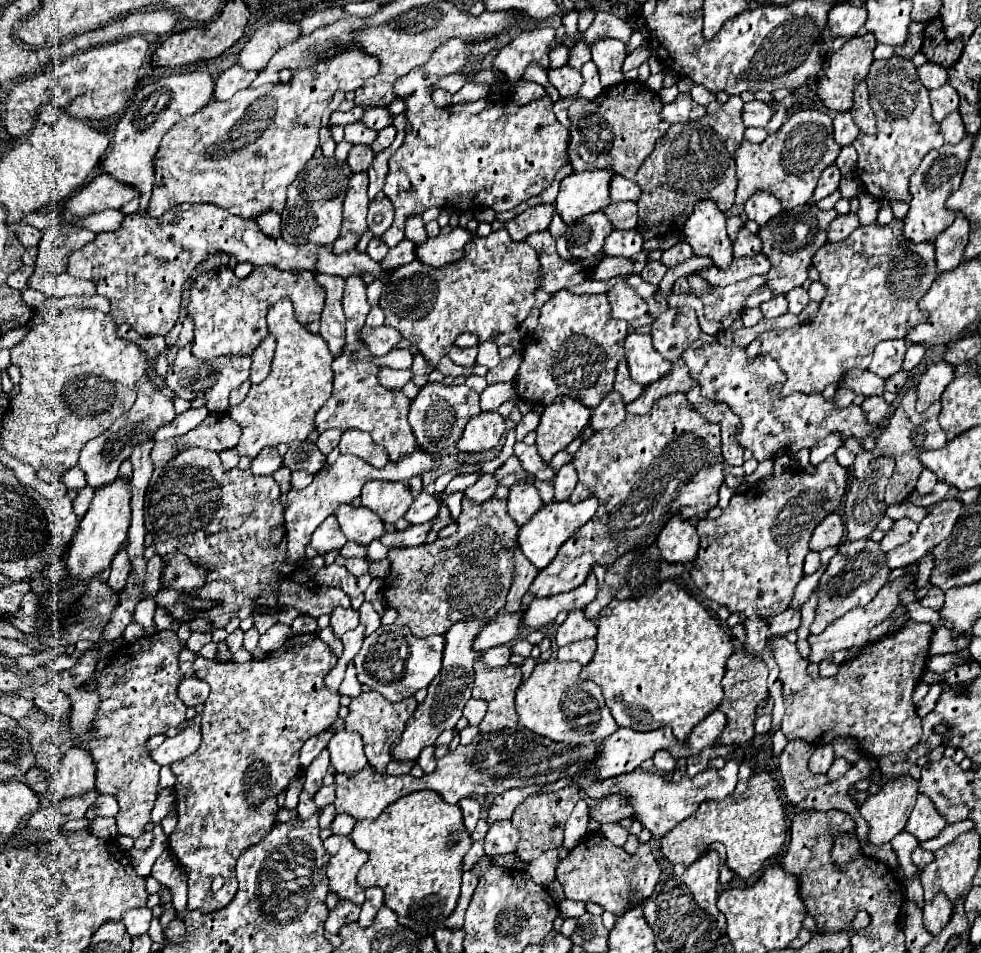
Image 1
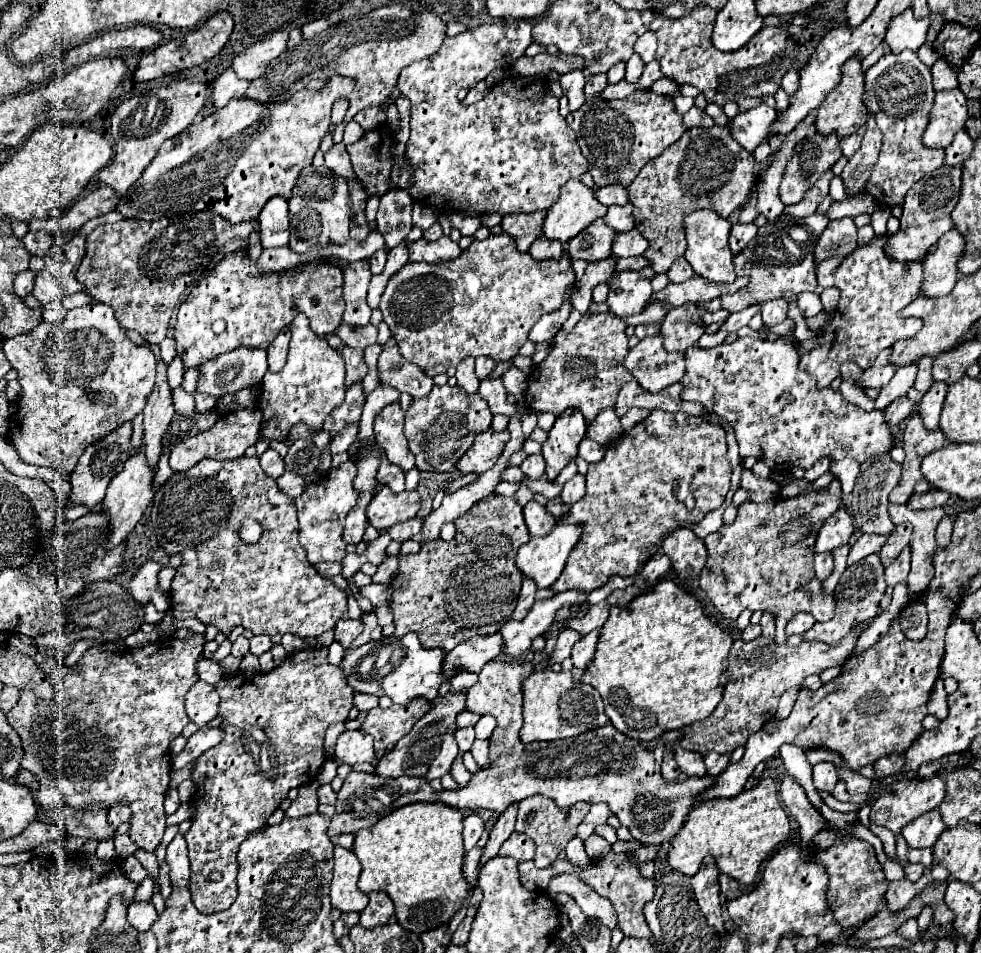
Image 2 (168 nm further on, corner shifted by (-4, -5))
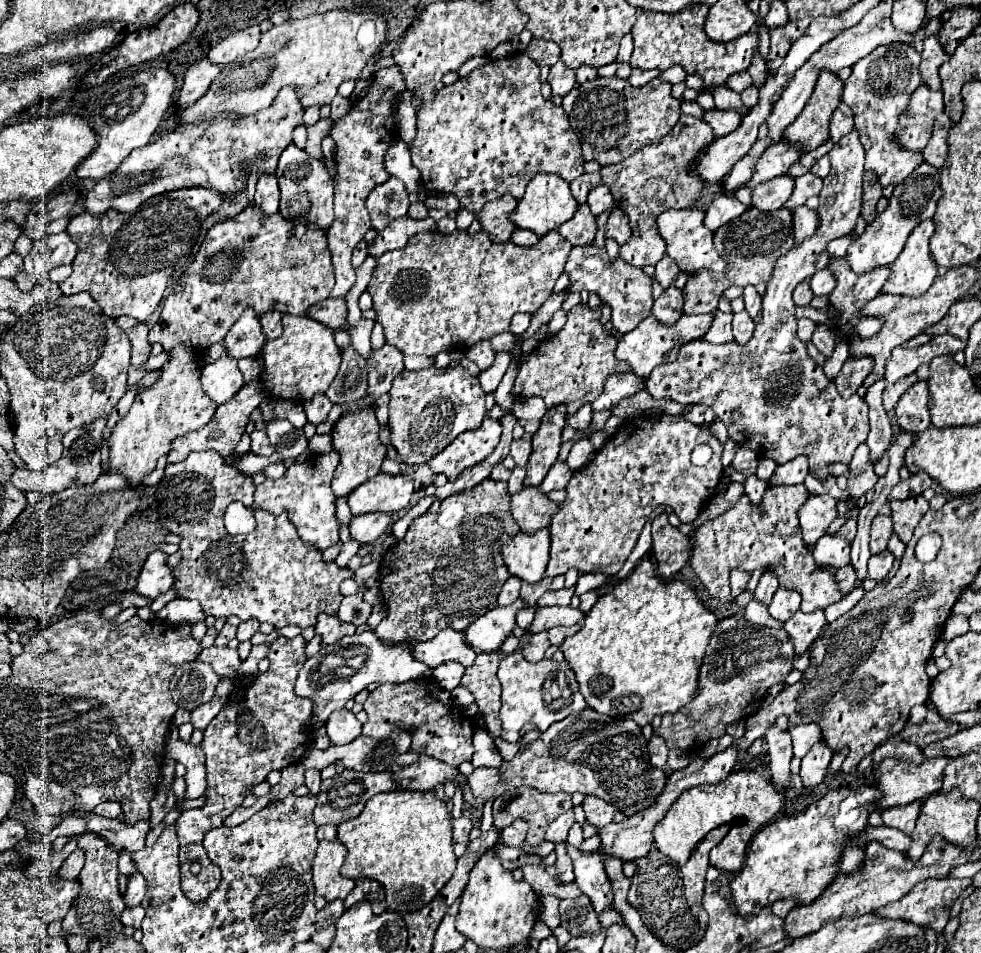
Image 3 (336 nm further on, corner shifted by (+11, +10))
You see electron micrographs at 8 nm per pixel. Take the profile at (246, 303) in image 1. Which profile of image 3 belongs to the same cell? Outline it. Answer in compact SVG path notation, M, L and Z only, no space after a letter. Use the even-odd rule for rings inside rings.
M249 204L241 214L217 222L207 232L193 264L183 272L175 292L165 300L161 318L149 332L149 342L163 344L165 352L187 340L197 348L209 348L211 344L225 338L225 332L229 332L229 328L239 320L247 306L253 306L257 316L265 314L267 310L279 310L283 314L305 314L309 306L325 300L331 294L333 284L335 274L325 230L317 228L315 224L297 224L293 220L285 220L279 212L265 216L255 204ZM227 258L239 258L239 264L233 272L227 270Z

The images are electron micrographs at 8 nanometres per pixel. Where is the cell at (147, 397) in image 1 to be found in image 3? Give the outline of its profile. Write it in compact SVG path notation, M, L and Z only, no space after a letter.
M105 418L95 420L87 428L73 428L67 436L63 436L63 456L57 460L57 464L51 464L49 468L43 468L41 472L31 472L27 468L15 468L11 474L11 484L17 490L29 492L45 492L45 494L55 494L71 484L91 484L95 478L101 474L101 448L103 448L103 428L105 428Z

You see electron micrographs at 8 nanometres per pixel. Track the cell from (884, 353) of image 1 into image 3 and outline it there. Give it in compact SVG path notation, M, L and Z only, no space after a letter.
M849 358L843 366L843 370L839 372L839 376L835 378L837 390L843 398L849 398L857 392L857 388L865 382L865 378L871 374L875 366L873 358Z

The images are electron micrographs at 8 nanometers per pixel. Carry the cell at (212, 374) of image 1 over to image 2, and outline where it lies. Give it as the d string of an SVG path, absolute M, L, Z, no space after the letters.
M240 347L236 351L218 355L216 359L204 361L196 369L200 373L196 391L222 399L224 395L232 395L244 387L254 387L262 381L264 373L268 371L266 351Z

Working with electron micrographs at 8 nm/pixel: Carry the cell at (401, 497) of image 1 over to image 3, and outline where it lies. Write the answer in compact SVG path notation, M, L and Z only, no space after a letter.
M377 474L349 494L351 514L369 514L369 512L399 512L407 508L411 494L415 492L413 480L399 474Z

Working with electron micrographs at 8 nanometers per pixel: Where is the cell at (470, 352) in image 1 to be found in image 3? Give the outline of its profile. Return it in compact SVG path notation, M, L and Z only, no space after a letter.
M477 342L475 346L471 346L471 348L465 352L465 356L467 356L469 360L473 360L481 370L487 370L487 368L495 362L495 352L493 352L493 348L489 346L489 342Z

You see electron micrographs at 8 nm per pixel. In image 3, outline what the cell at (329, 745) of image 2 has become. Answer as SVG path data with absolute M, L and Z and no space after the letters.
M373 632L353 634L341 638L337 644L321 648L313 658L309 658L297 678L295 692L301 698L313 700L313 714L317 714L323 722L331 712L343 708L353 696L365 690L371 682L409 682L417 678L427 678L427 666L413 658L409 644L393 644L385 646Z

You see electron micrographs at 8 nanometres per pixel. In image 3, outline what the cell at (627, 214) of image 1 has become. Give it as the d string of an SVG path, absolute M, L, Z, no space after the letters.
M599 184L597 188L593 188L589 192L589 198L587 198L587 204L593 212L593 216L599 216L601 212L605 212L607 208L613 206L613 196L611 196L611 190L605 186L605 184Z

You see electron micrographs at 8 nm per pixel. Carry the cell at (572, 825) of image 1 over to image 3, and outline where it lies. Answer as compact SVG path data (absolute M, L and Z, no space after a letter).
M567 846L567 852L575 864L575 882L589 896L597 914L613 908L613 890L609 878L605 876L605 866L595 852L583 854L575 846Z

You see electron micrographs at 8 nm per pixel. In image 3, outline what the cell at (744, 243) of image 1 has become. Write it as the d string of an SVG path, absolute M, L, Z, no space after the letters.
M721 194L721 196L717 196L717 198L709 204L709 208L705 210L705 220L703 220L703 224L705 224L709 230L715 232L719 226L723 226L723 224L727 224L729 220L741 216L745 210L747 210L747 206L741 204L737 198L727 196L727 194Z

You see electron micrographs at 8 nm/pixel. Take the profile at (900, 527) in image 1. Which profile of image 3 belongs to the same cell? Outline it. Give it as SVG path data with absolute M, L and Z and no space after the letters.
M875 516L871 524L871 552L879 554L887 548L887 542L893 534L893 520L889 516Z

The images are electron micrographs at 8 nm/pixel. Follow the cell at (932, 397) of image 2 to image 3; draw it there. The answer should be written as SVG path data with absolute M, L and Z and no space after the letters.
M925 382L913 384L901 396L901 400L895 406L895 416L897 416L897 424L903 432L919 434L931 426L927 400L929 400L929 392L927 392Z

